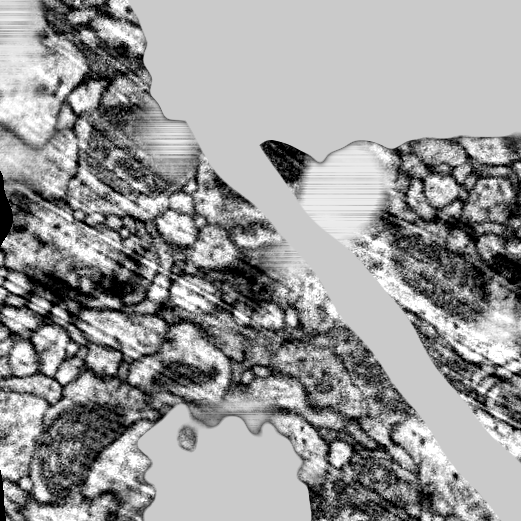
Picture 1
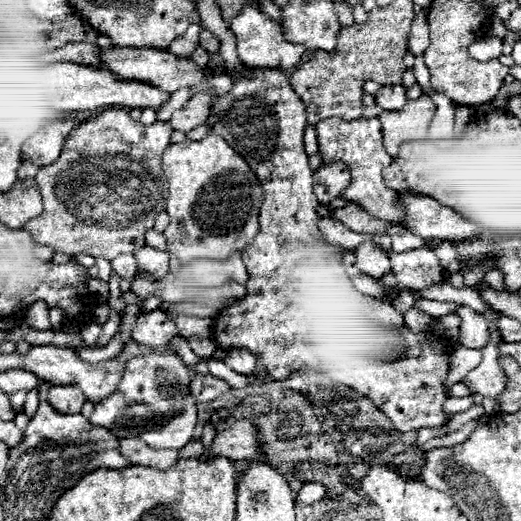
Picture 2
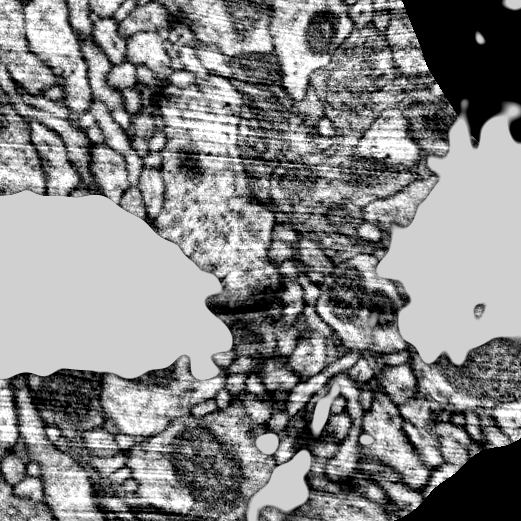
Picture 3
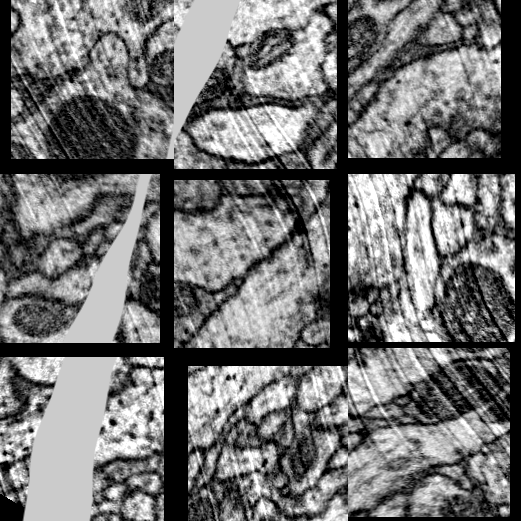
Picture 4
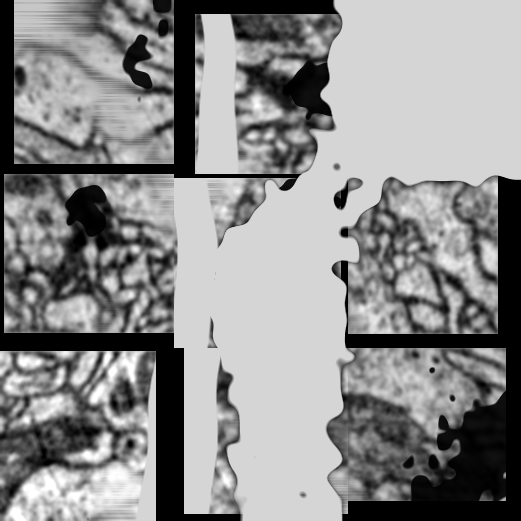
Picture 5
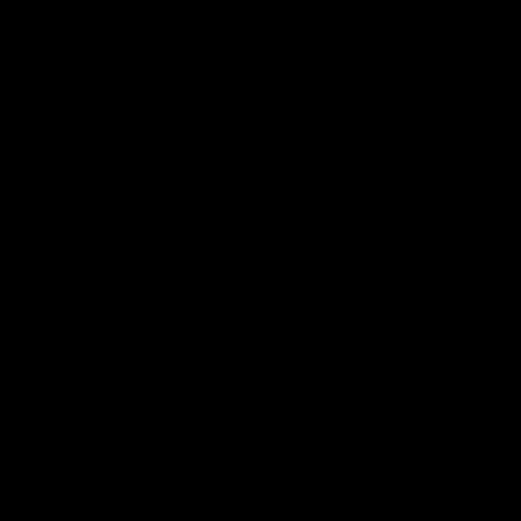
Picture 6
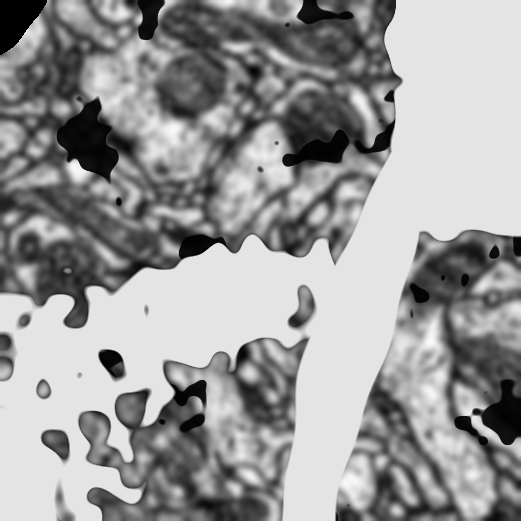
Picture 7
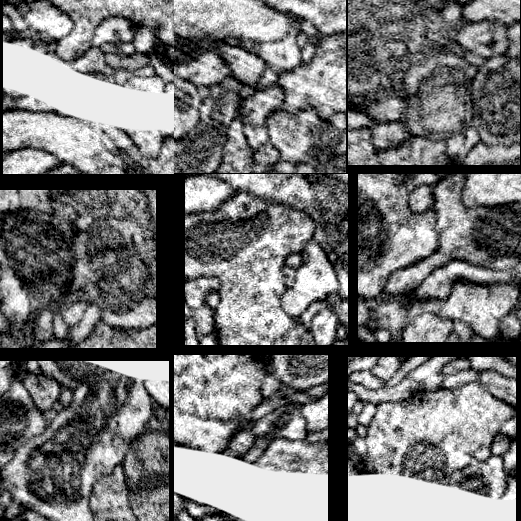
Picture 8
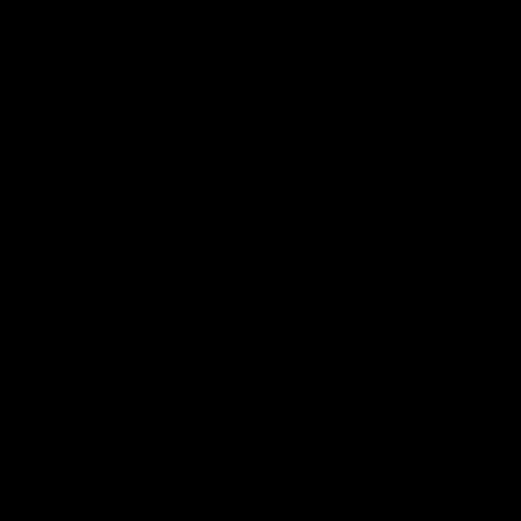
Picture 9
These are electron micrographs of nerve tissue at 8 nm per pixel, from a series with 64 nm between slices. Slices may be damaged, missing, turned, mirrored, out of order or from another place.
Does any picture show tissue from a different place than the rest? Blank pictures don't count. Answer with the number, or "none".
4

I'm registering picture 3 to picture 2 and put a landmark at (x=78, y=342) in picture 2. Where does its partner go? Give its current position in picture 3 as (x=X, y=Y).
(x=351, y=409)

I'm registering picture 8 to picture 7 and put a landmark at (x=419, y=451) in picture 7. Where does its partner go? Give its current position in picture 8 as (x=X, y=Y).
(x=36, y=111)

